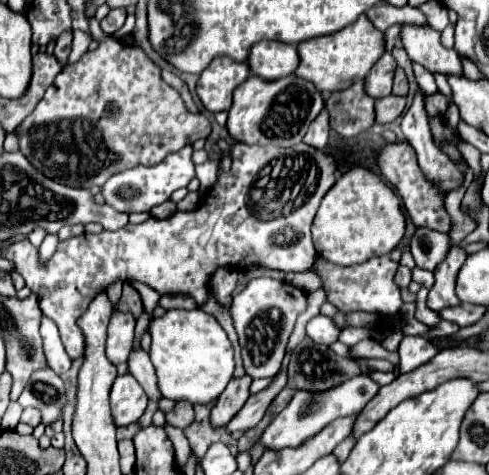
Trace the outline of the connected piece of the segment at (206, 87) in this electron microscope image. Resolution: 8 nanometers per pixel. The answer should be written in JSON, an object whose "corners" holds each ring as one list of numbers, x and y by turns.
{"corners":[[219,56,201,72,197,80,197,96,209,112,221,112,231,108,231,98,235,86,245,82,249,76,249,66,245,62,235,62,227,56]]}

